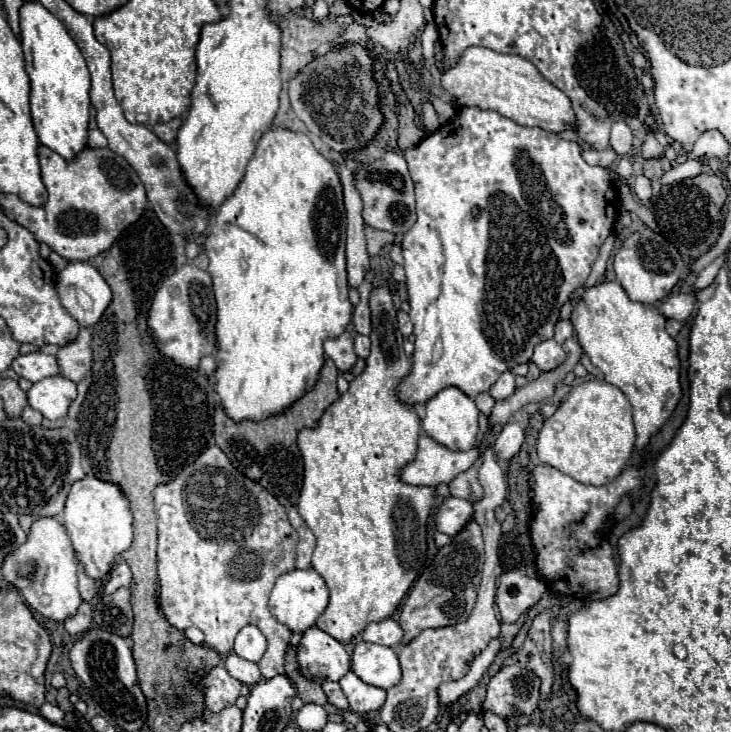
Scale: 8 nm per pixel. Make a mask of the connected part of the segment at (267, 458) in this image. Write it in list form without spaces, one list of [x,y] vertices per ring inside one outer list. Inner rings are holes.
[[[328,358],[322,372],[320,372],[320,380],[316,384],[316,388],[308,394],[304,394],[286,414],[282,416],[274,416],[268,418],[264,422],[240,422],[234,424],[220,408],[214,414],[214,438],[216,438],[216,446],[222,448],[222,452],[230,458],[230,462],[250,480],[262,484],[270,494],[278,496],[278,502],[286,508],[296,506],[298,504],[298,496],[302,490],[302,456],[300,450],[296,446],[298,440],[298,432],[302,428],[316,428],[320,416],[324,414],[324,410],[334,404],[334,400],[338,400],[340,392],[336,388],[336,378],[338,378],[338,370],[334,366],[334,362]]]

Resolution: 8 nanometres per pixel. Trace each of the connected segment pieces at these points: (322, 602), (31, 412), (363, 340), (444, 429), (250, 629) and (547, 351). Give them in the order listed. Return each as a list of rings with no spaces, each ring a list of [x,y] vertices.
[[[312,568],[286,572],[286,574],[282,574],[276,580],[276,584],[272,588],[272,594],[270,594],[268,606],[270,606],[272,616],[278,622],[282,622],[286,628],[290,628],[292,634],[302,634],[306,628],[316,626],[318,618],[322,616],[322,612],[328,606],[328,588],[326,588],[326,582]]]
[[[26,406],[26,408],[22,410],[22,420],[24,420],[26,424],[30,424],[30,426],[38,426],[38,424],[42,424],[44,416],[42,416],[38,410],[34,410],[34,408]]]
[[[356,334],[354,338],[354,350],[360,358],[368,358],[370,354],[370,338],[368,336],[362,336],[362,334]]]
[[[448,386],[426,402],[426,416],[422,420],[422,428],[430,438],[452,450],[468,450],[474,446],[478,434],[478,416],[480,410],[476,408],[474,400],[466,396],[460,388]]]
[[[244,626],[238,636],[236,636],[236,644],[234,644],[234,652],[250,662],[258,662],[262,658],[262,654],[266,652],[266,638],[262,636],[258,626]]]
[[[544,340],[536,346],[532,362],[542,370],[542,372],[550,372],[554,368],[558,368],[562,362],[566,360],[566,352],[562,350],[560,344],[556,344],[554,340]]]

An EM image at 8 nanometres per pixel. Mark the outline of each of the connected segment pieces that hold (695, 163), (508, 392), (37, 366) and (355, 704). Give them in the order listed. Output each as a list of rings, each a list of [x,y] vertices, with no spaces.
[[[688,159],[666,172],[662,177],[670,177],[670,185],[672,185],[684,179],[696,177],[702,172],[702,167],[702,163],[697,159]]]
[[[504,372],[504,374],[496,380],[496,384],[490,388],[488,394],[490,394],[494,400],[504,400],[506,396],[512,396],[514,390],[516,390],[516,386],[514,386],[514,374],[512,374],[512,372]]]
[[[32,352],[26,356],[18,356],[12,362],[12,368],[18,376],[28,378],[30,382],[40,382],[42,378],[58,374],[58,360],[42,352]]]
[[[352,670],[340,680],[340,686],[342,686],[342,692],[346,694],[346,698],[350,702],[350,708],[356,714],[376,712],[386,702],[386,690],[364,684]]]

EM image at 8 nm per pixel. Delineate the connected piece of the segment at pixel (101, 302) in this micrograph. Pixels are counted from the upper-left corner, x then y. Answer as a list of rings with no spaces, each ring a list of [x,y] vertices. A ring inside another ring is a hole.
[[[70,262],[58,274],[56,290],[62,306],[80,328],[92,328],[112,300],[110,286],[88,262]],[[80,292],[84,294],[82,298],[78,296]]]

